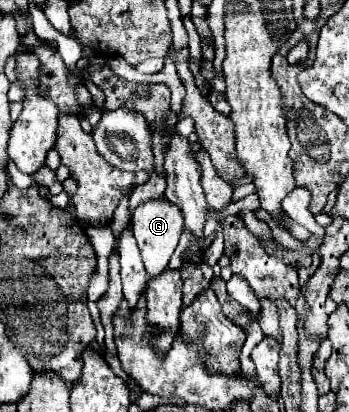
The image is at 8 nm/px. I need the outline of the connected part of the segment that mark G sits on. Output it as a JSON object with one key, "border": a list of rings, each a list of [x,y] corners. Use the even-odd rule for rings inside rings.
{"border":[[[149,200],[135,210],[133,220],[131,220],[131,230],[137,240],[139,252],[143,256],[147,274],[153,278],[169,268],[169,260],[171,260],[171,256],[179,244],[179,236],[183,232],[183,214],[179,214],[179,208],[171,206],[171,202]]]}

